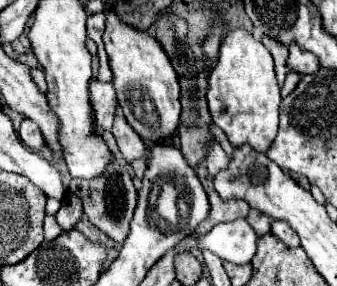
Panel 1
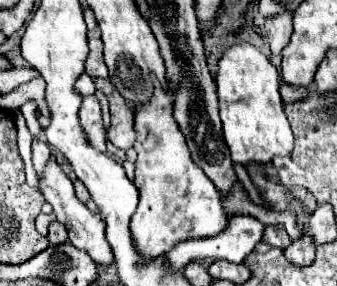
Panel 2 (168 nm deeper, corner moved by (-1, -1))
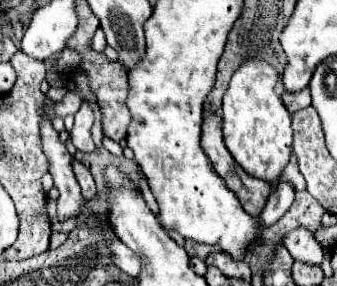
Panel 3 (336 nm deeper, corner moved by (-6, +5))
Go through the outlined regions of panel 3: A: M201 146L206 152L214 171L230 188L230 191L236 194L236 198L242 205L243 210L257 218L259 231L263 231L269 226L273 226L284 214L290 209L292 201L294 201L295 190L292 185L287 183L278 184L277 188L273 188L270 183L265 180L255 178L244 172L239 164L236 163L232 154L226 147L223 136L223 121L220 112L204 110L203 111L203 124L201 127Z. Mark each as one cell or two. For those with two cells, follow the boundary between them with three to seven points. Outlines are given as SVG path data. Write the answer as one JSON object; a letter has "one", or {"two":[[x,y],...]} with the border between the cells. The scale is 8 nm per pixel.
{"A":{"two":[[273,188],[265,203],[257,217]]}}

